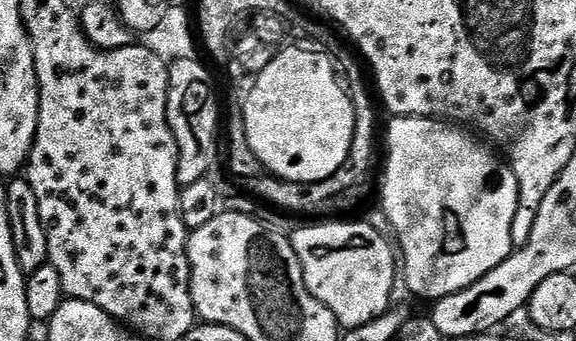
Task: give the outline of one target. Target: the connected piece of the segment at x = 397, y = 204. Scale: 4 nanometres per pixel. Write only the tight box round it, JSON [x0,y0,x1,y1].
[380,117,520,299]

